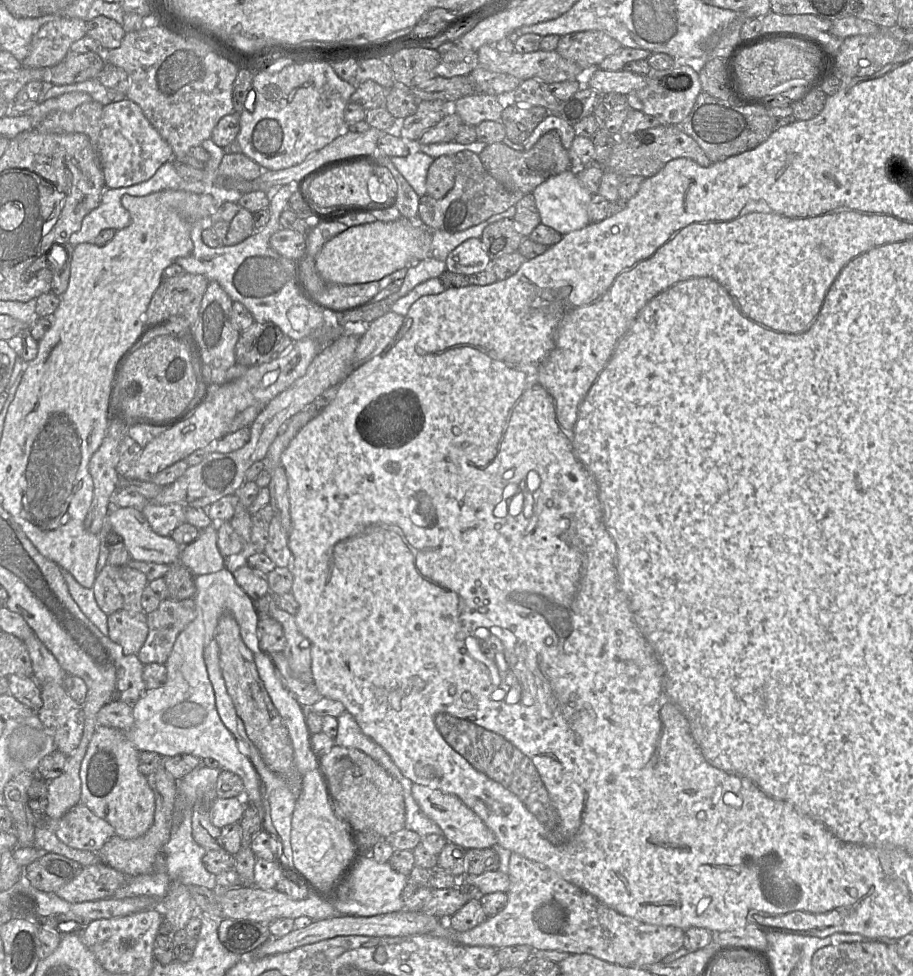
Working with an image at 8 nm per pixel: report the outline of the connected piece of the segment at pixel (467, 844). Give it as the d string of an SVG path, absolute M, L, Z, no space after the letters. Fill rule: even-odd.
M415 783L412 785L412 796L421 812L442 830L448 842L456 844L465 850L492 848L497 844L494 834L479 816L468 808L458 797Z

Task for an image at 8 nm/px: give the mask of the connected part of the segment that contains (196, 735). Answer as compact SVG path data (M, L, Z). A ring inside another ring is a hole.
M197 607L196 609L196 618L178 635L172 651L164 663L167 669L165 684L155 690L146 690L144 695L132 706L134 725L125 733L139 752L155 752L162 757L189 754L200 759L215 759L220 764L220 768L233 772L242 779L245 787L244 801L253 803L262 811L260 777L240 742L223 724L216 708L215 693L204 660L204 650L210 639L207 641L205 638L205 622L203 622Z

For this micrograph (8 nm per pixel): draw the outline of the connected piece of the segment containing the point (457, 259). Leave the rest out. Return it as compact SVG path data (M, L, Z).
M470 238L453 250L445 263L447 271L471 276L488 269L492 259L480 238Z

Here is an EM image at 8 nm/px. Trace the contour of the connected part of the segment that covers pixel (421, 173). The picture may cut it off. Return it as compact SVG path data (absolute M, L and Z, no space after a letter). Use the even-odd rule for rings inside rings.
M410 145L407 156L391 157L390 160L419 197L426 195L426 177L434 158Z

